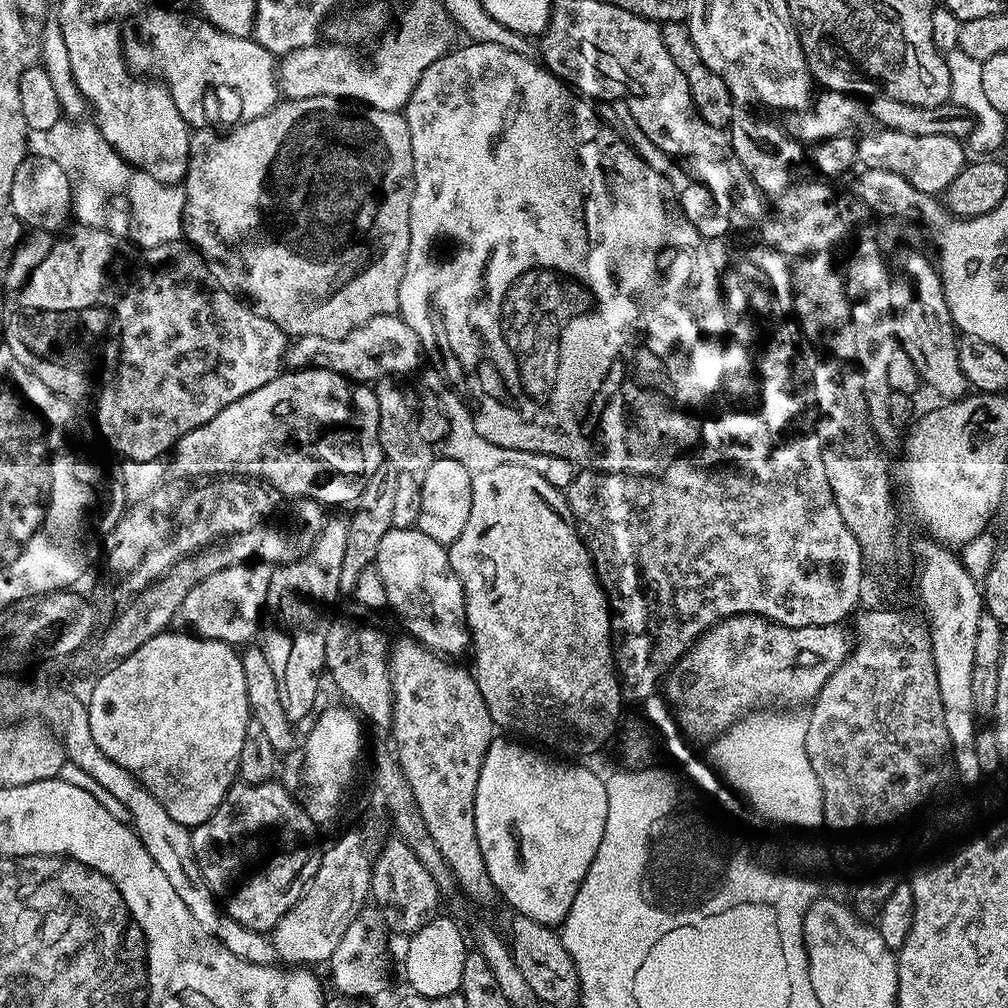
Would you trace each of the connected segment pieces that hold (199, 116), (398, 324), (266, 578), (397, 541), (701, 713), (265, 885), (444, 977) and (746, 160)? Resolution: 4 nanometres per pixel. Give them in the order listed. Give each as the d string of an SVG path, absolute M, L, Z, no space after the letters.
M145 7L131 17L132 28L122 32L124 58L128 67L140 74L159 78L178 106L178 114L193 129L228 130L246 120L253 120L270 111L282 99L278 79L278 60L252 36L235 36L218 30L199 14L179 16L168 8Z
M393 314L370 318L370 322L350 330L350 334L342 338L322 338L318 334L295 337L286 350L284 363L292 370L321 368L330 370L339 376L345 376L346 379L353 382L375 382L384 377L400 378L403 372L414 371L420 364L420 356L422 357L422 349L418 334L414 334L414 330L410 330L410 326L399 314Z
M245 562L218 570L218 574L210 574L210 578L198 582L198 586L186 594L186 602L180 606L179 623L184 623L181 625L185 629L206 640L221 640L233 646L244 646L255 641L252 639L255 636L257 639L262 624L273 571L270 564Z
M392 527L386 534L386 538L382 538L381 545L378 546L374 569L381 576L382 585L386 588L387 607L400 615L400 620L404 623L403 631L407 635L420 644L425 644L432 652L440 653L441 656L460 658L464 651L466 653L469 651L472 633L468 630L462 582L450 566L450 558L445 545L434 542L430 534L422 534L422 530L418 527Z
M749 612L741 616L728 616L720 620L697 638L684 657L668 673L662 684L662 692L668 695L672 703L672 712L676 715L676 724L660 708L652 708L648 716L660 727L660 732L668 736L668 752L676 760L684 760L688 752L684 749L684 740L692 744L705 736L711 742L737 718L748 715L753 710L765 706L796 706L815 700L822 686L842 666L850 651L850 632L843 623L826 626L802 626L791 628L765 620L763 616L751 616Z
M267 780L261 784L246 784L237 782L232 785L232 789L226 794L224 801L214 810L214 814L204 824L191 829L192 834L192 857L196 859L196 864L200 868L200 876L205 880L208 887L212 889L217 897L222 898L222 907L227 915L232 916L242 926L250 931L256 931L263 934L271 933L272 927L287 914L293 906L300 900L300 896L307 890L308 883L314 878L314 874L320 865L321 845L316 845L316 828L308 809L303 803L301 805L286 789L276 780Z
M433 915L418 931L407 937L408 953L404 956L404 972L408 975L408 984L417 996L430 998L446 998L460 992L462 982L462 966L470 955L466 936L448 916Z
M737 110L732 116L730 125L732 149L738 162L746 166L746 174L750 174L750 178L765 197L778 198L794 183L792 163L799 158L802 144L793 136L789 136L779 123L775 124L764 116L755 116L752 112L755 111Z

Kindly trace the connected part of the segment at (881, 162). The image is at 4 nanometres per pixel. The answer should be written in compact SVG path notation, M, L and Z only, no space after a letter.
M880 126L877 132L865 131L864 137L859 137L859 163L864 168L890 170L894 174L902 174L910 186L914 186L924 196L942 194L958 178L964 169L966 157L963 147L957 146L958 141L949 136L915 136L902 134L898 130Z

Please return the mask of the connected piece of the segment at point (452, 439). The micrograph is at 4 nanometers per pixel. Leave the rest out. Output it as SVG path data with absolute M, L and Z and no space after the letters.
M433 370L424 376L424 384L440 399L440 408L444 411L444 416L448 419L448 433L444 436L443 455L449 456L454 462L462 462L466 470L473 474L482 470L491 470L497 466L526 466L526 470L542 471L548 466L548 456L538 454L530 450L510 450L506 446L494 446L494 442L486 442L482 434L474 426L474 415L470 411L469 405L449 385L439 371Z

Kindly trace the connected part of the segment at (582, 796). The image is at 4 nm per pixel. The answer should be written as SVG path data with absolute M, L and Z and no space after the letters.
M501 738L493 739L492 744L486 750L486 758L482 762L482 770L478 774L478 790L474 794L474 826L476 827L476 833L478 834L478 846L482 850L482 858L486 862L486 870L490 874L490 882L494 882L494 886L496 887L497 893L502 897L504 896L504 900L509 904L513 909L511 910L513 913L519 914L521 916L525 916L526 918L530 918L534 922L538 922L539 924L546 924L549 926L560 926L563 925L564 919L570 914L570 906L574 906L574 898L578 898L578 890L582 886L582 878L586 878L586 870L590 870L590 862L594 862L594 854L598 854L598 846L602 842L602 834L606 830L606 814L608 813L608 799L606 798L606 780L602 775L599 776L596 772L591 772L588 768L583 768L583 763L580 762L564 762L568 764L555 764L552 760L547 760L544 755L539 751L533 750L531 747L525 746L523 743L517 742L512 738L504 738L508 740L500 740Z

